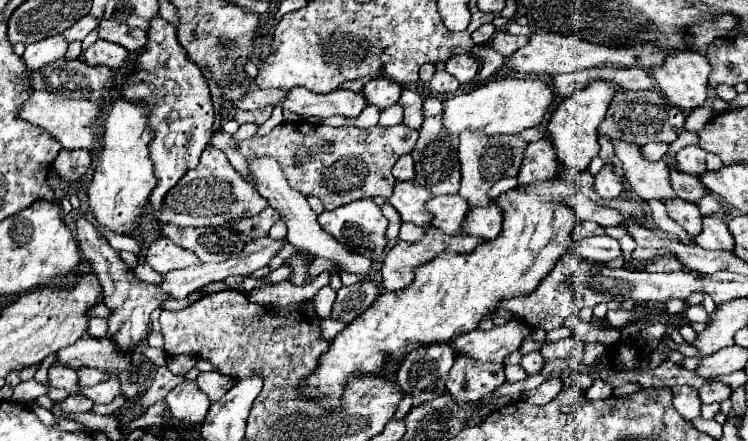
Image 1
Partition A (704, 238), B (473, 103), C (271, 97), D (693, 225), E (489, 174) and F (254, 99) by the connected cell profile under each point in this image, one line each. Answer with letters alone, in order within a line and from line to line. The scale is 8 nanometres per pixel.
A
B
C F
D
E

